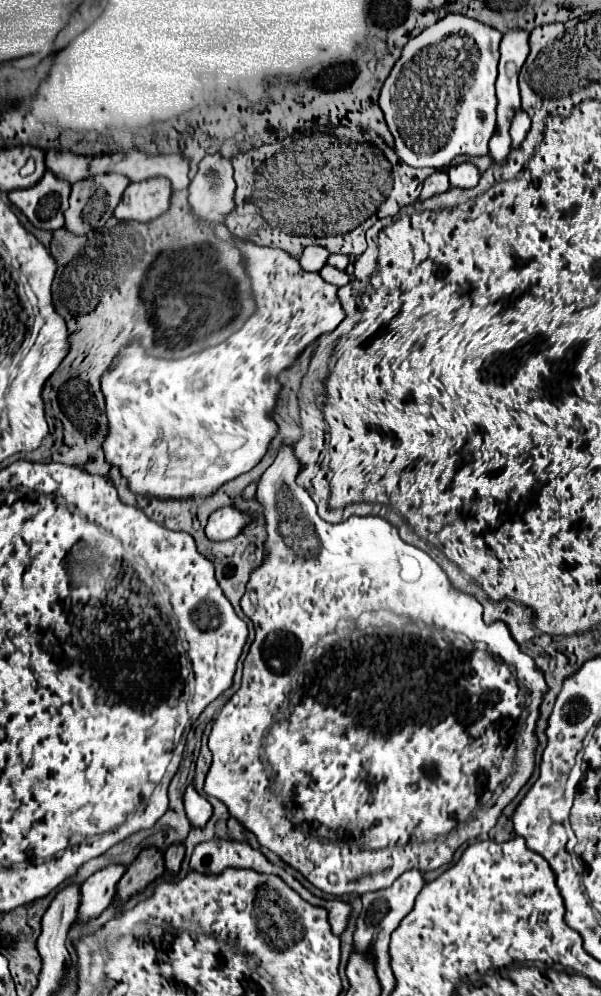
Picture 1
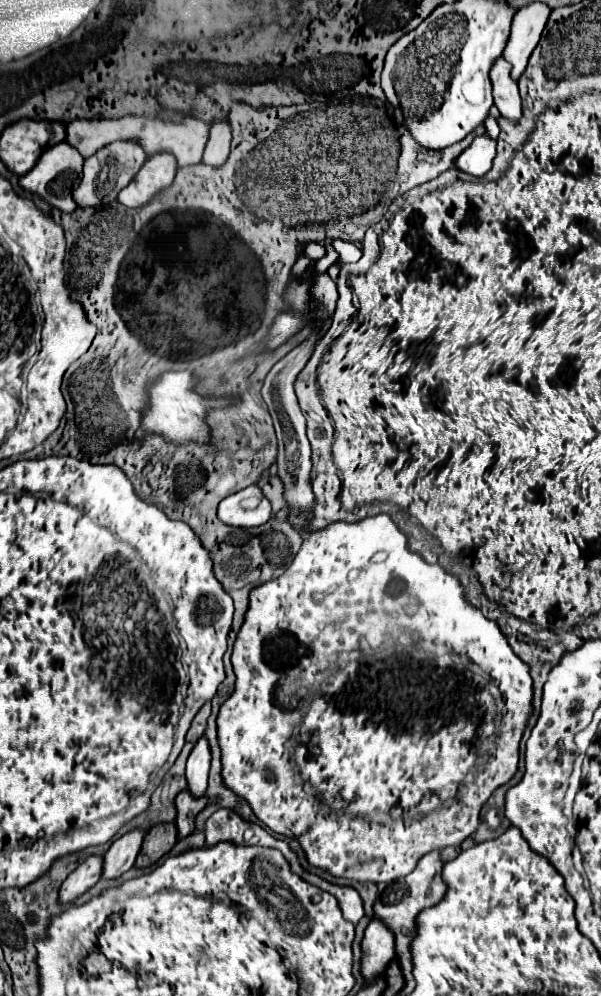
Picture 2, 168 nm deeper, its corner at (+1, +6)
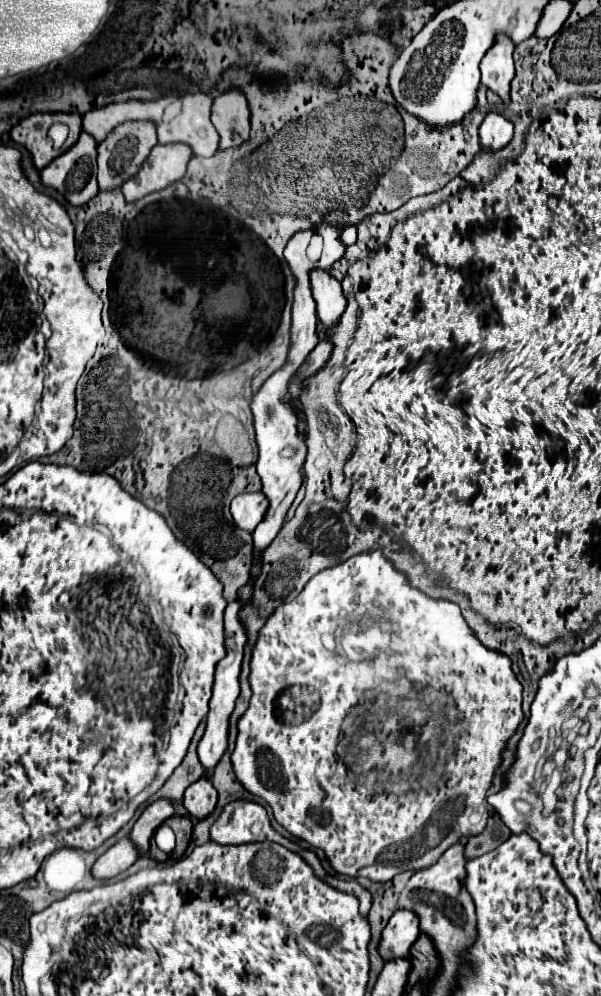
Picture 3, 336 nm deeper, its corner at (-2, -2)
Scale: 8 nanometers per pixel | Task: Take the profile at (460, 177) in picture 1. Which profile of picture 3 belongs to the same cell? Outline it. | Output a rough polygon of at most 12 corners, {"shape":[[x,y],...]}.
{"shape":[[487,114],[479,126],[483,152],[511,142],[513,124],[501,114]]}

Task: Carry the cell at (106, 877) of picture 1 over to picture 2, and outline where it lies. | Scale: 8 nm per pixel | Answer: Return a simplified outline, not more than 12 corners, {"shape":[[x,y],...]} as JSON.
{"shape":[[134,828],[104,856],[104,878],[134,866],[144,830]]}

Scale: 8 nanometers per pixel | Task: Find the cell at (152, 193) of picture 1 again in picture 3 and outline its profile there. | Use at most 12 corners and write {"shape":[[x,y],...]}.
{"shape":[[157,144],[121,188],[127,202],[183,178],[191,148]]}

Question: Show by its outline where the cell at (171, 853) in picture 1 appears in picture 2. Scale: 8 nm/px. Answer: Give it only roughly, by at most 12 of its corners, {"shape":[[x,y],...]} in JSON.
{"shape":[[190,790],[176,796],[178,838],[194,832],[196,816],[206,808],[208,796],[196,798]]}

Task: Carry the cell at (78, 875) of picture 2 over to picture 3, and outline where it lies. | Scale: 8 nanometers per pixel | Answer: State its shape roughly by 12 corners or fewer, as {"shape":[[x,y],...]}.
{"shape":[[125,838],[97,858],[91,874],[111,880],[125,872],[139,852]]}

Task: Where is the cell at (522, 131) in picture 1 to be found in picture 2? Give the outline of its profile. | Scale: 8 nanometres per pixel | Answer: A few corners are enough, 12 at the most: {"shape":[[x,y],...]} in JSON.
{"shape":[[496,58],[490,78],[500,114],[520,120],[522,100],[508,62]]}

